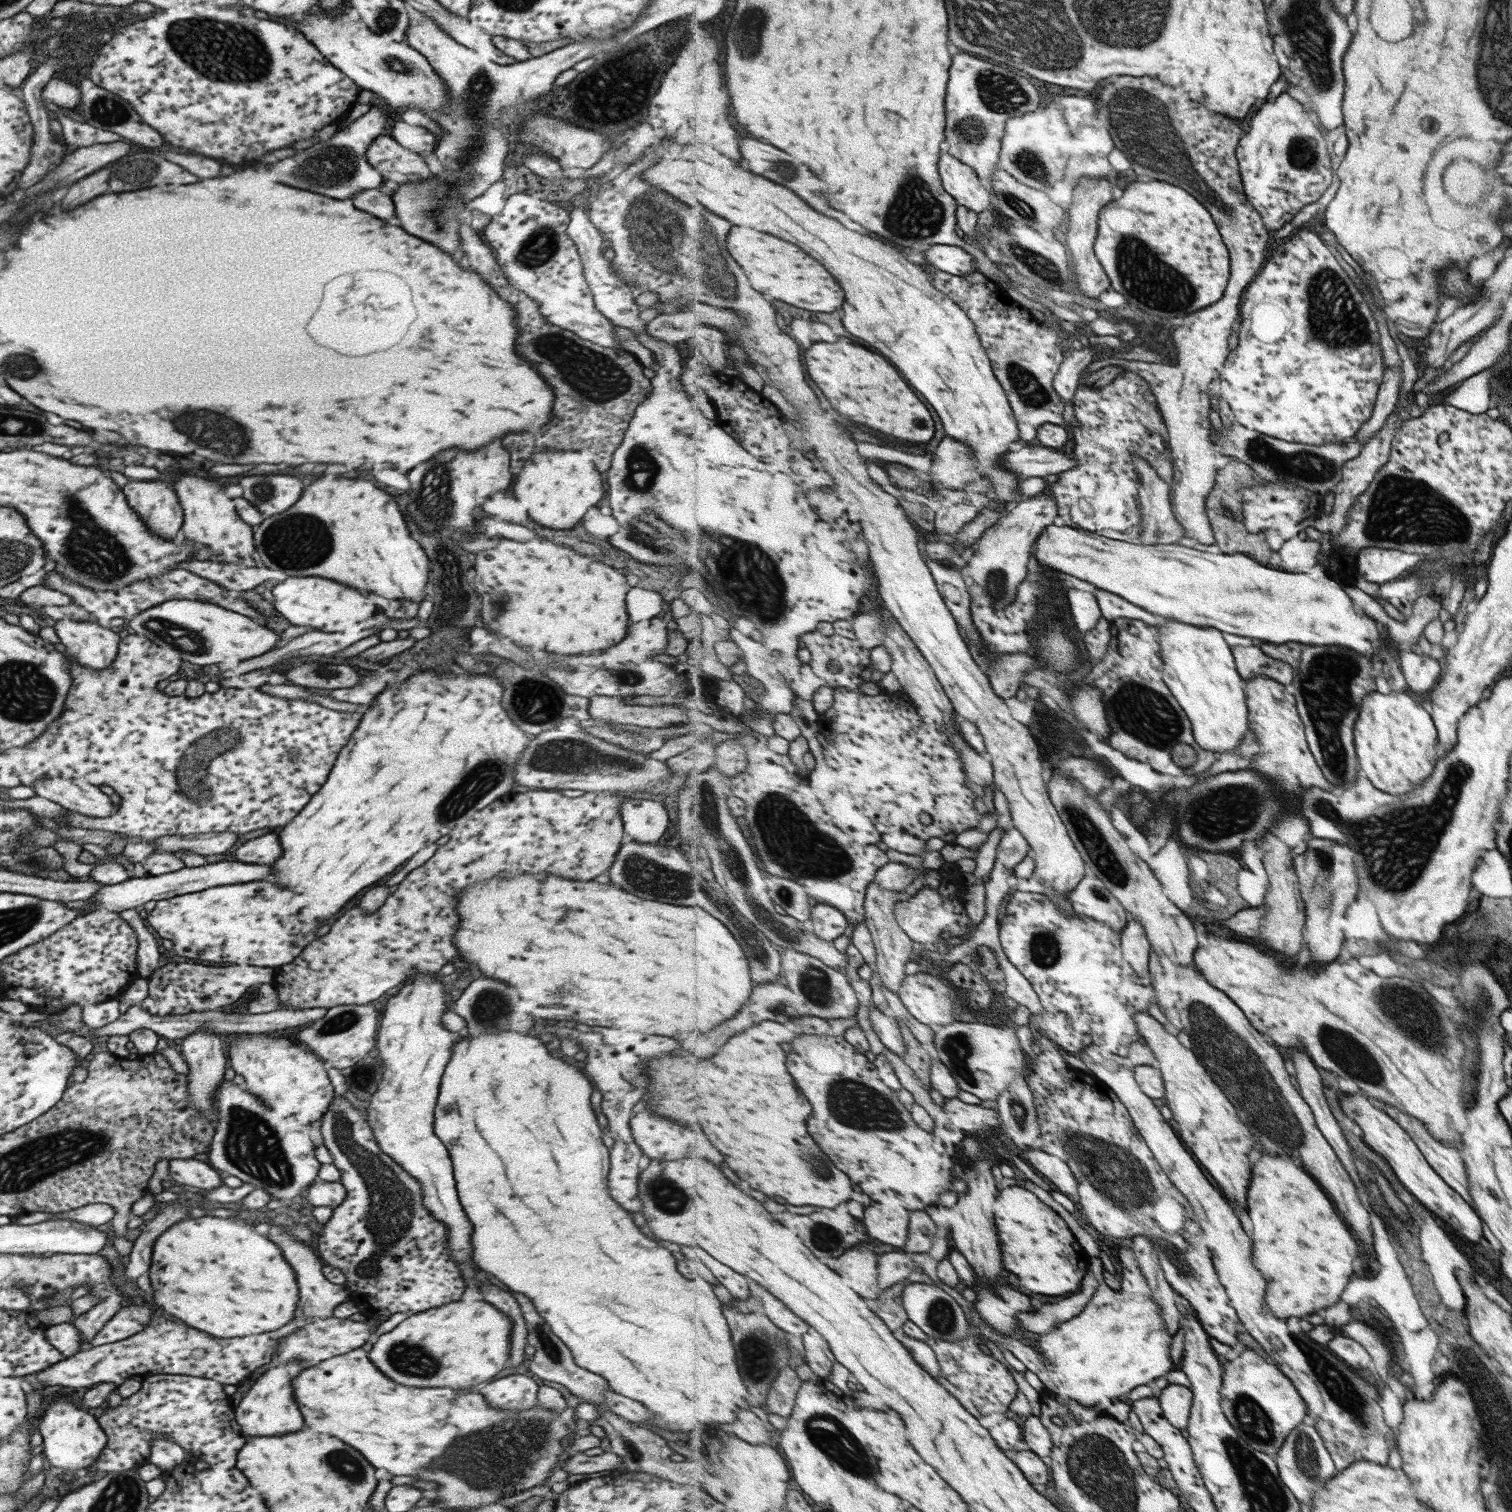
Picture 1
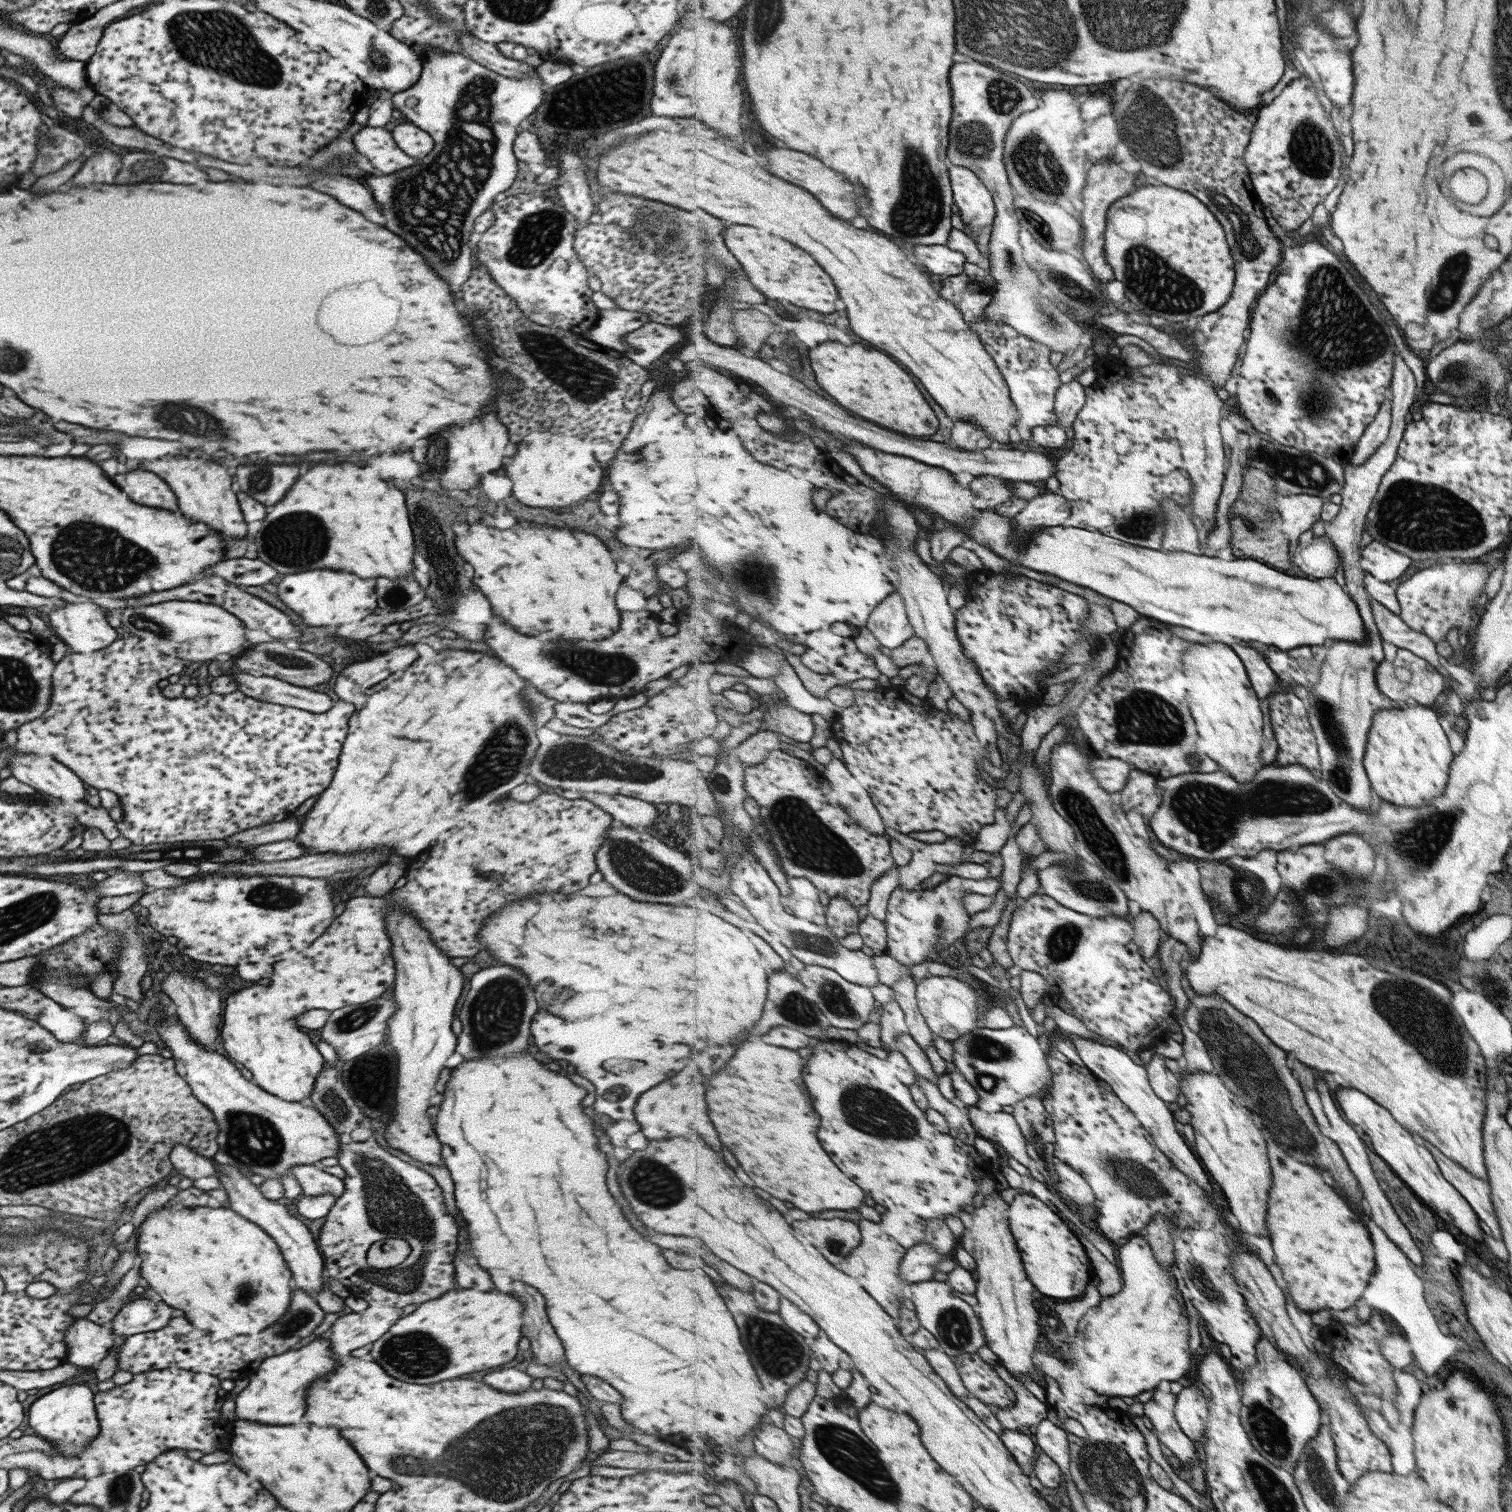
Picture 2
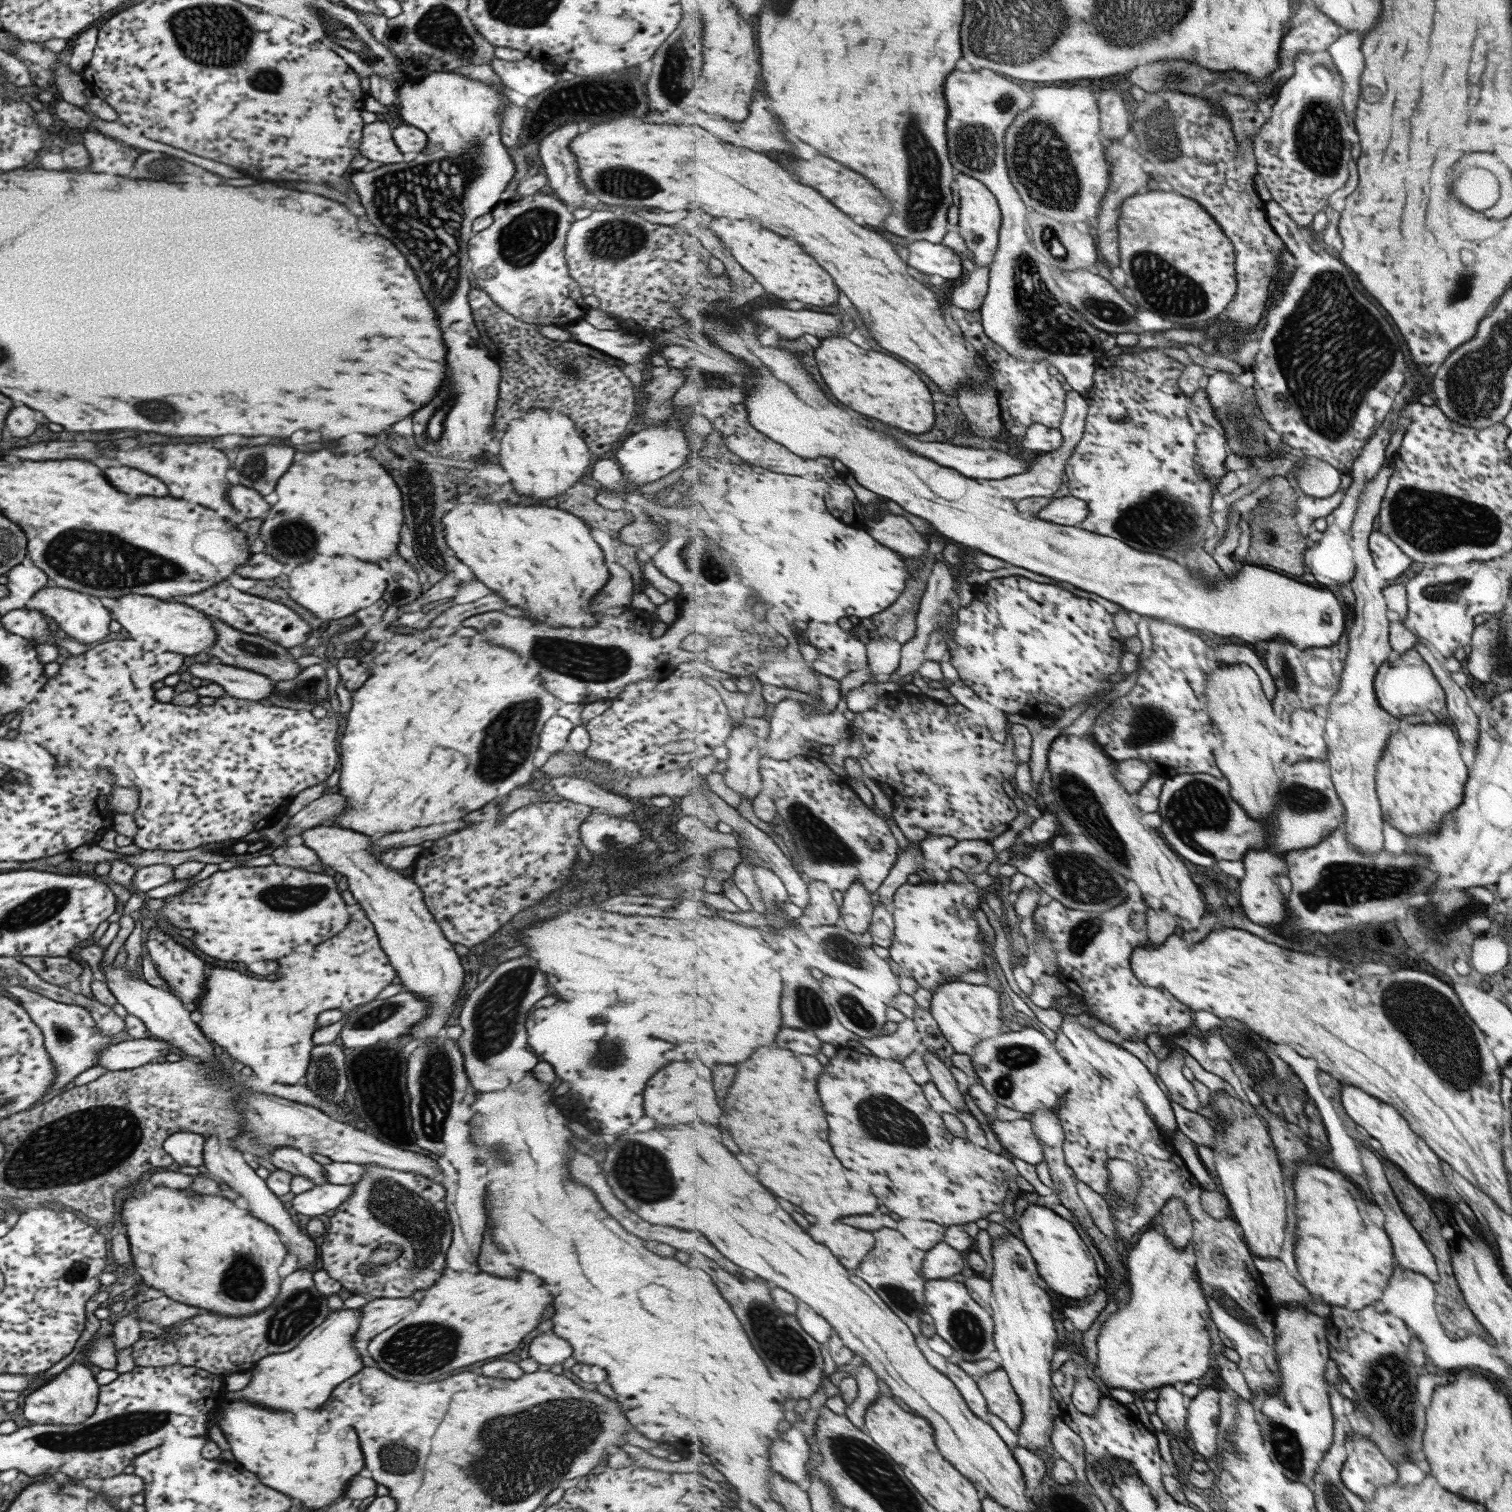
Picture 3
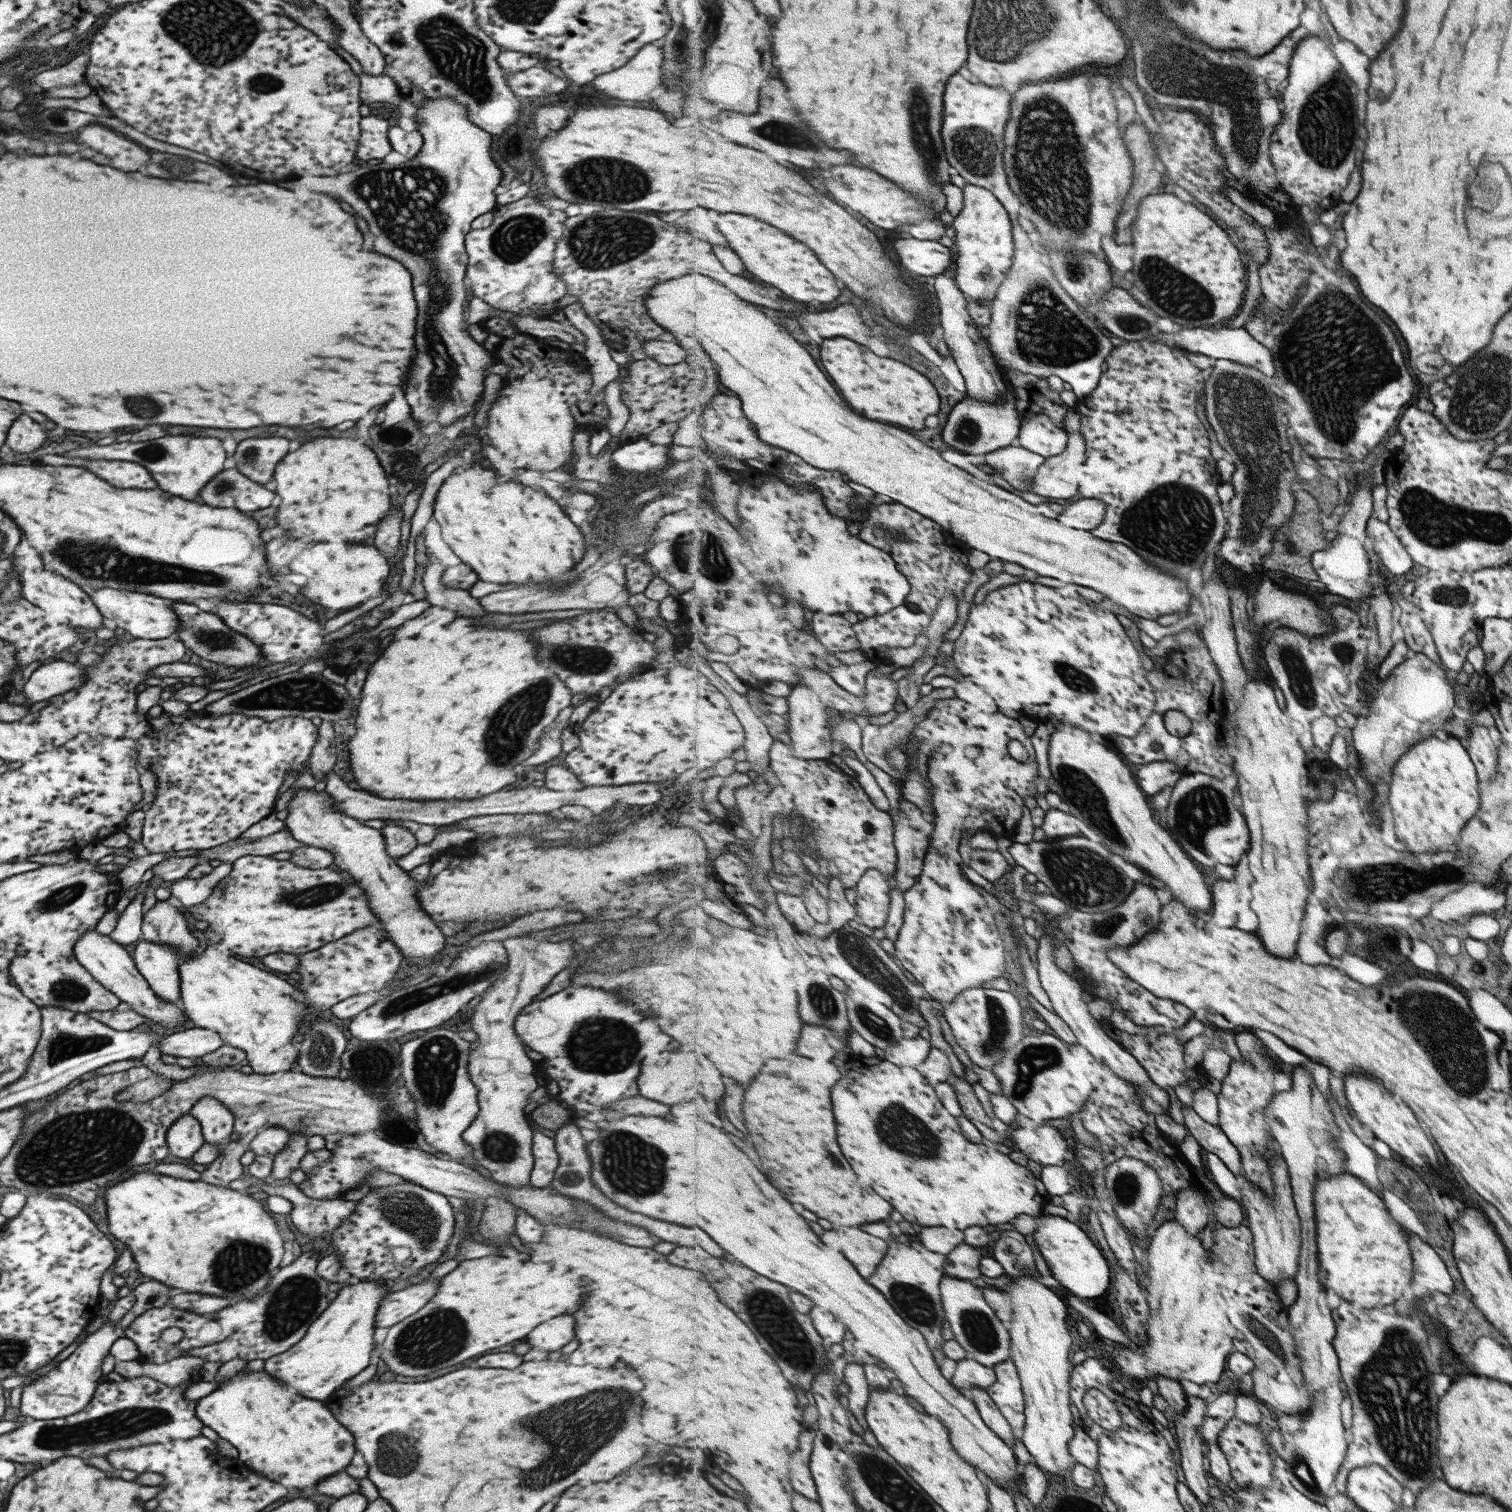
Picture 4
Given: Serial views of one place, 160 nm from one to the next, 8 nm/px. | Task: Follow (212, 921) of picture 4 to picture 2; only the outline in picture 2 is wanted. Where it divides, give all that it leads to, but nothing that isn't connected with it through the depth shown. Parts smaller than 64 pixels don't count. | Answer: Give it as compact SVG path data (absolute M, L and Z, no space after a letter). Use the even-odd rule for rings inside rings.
M247 875L211 876L189 881L176 887L155 889L143 894L137 902L147 908L147 916L141 921L149 924L162 937L175 937L175 948L182 955L209 964L245 964L245 962L265 962L277 964L289 952L299 952L310 946L315 938L322 936L332 923L333 902L329 888L321 878L304 876Z

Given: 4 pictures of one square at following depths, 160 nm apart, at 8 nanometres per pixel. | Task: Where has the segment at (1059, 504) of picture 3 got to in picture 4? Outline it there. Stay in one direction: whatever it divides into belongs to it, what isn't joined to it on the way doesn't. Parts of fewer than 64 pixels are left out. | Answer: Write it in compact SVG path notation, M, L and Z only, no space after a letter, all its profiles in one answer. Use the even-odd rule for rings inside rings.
M1079 498L1072 501L1057 520L1078 530L1093 531L1105 521L1107 505L1103 500Z

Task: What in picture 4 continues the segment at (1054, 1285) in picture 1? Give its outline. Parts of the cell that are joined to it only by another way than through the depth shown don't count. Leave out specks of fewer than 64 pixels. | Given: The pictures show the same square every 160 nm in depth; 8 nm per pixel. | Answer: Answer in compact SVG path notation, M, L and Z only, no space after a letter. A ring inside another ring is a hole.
M1043 1214L1036 1218L1037 1229L1034 1231L1038 1248L1047 1262L1052 1276L1066 1290L1081 1298L1103 1296L1113 1282L1113 1270L1103 1256L1103 1252L1089 1238L1089 1234L1062 1216Z

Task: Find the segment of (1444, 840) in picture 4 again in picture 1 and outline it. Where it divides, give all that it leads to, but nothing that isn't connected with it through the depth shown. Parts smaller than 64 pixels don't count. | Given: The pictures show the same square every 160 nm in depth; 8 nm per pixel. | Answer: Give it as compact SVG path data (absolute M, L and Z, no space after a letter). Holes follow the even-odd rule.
M1394 691L1367 694L1367 704L1363 704L1363 716L1359 716L1354 736L1355 744L1359 744L1359 768L1363 768L1363 776L1383 792L1406 794L1434 772L1438 734L1429 714L1408 694Z

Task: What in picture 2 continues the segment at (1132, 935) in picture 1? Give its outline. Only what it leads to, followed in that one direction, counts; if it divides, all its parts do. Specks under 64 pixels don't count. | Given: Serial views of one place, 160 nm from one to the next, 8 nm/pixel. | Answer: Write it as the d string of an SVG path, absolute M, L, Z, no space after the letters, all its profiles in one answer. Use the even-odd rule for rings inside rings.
M1141 911L1135 917L1135 937L1133 942L1139 947L1143 960L1157 956L1161 946L1161 923L1150 912Z

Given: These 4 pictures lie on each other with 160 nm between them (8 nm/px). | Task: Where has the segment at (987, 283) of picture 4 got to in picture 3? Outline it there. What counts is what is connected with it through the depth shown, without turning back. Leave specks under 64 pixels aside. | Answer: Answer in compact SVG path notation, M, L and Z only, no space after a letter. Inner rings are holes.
M957 172L956 194L959 205L959 223L956 229L959 230L959 234L965 239L966 245L972 252L973 264L976 267L991 267L995 263L995 255L998 254L1003 222L998 198L986 184L983 184L983 181L961 172Z

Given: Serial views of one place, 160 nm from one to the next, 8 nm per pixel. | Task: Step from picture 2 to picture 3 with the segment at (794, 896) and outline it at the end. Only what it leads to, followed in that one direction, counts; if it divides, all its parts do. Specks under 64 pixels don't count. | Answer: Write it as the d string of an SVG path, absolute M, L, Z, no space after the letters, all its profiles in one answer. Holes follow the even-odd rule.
M814 880L810 883L810 906L803 909L803 919L816 926L833 926L842 924L842 906L837 906L831 888L822 880Z

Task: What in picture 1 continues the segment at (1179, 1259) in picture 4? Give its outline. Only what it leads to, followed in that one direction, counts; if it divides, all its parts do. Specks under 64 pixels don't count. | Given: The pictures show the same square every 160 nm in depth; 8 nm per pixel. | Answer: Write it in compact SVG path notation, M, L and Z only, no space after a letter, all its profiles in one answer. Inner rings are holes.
M1131 1247L1120 1248L1118 1256L1122 1264L1121 1290L1113 1290L1101 1282L1091 1304L1077 1318L1065 1322L1051 1340L1047 1333L1039 1338L1035 1336L1038 1341L1033 1343L1047 1356L1057 1374L1063 1374L1061 1382L1069 1382L1069 1396L1085 1406L1099 1405L1101 1400L1117 1400L1137 1386L1151 1384L1175 1370L1171 1360L1173 1333L1165 1326L1162 1306L1155 1300L1154 1290L1142 1271L1138 1256ZM1057 1342L1061 1346L1055 1346ZM1051 1352L1061 1358L1051 1358Z

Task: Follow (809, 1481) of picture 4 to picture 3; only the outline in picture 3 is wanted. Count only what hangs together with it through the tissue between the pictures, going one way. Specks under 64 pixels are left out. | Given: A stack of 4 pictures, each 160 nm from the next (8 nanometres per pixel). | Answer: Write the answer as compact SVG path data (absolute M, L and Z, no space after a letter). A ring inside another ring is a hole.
M795 1426L787 1427L785 1434L775 1440L769 1451L773 1470L800 1486L808 1485L806 1470L807 1462L811 1458L811 1448L800 1429Z

